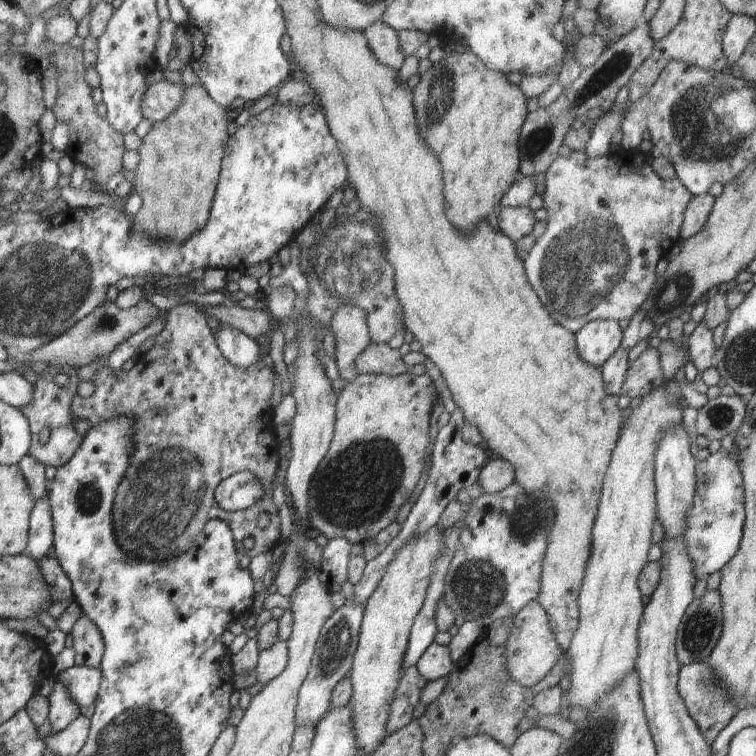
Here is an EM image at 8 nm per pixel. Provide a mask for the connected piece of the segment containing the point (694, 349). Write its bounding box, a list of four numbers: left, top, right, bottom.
[685,322,716,373]

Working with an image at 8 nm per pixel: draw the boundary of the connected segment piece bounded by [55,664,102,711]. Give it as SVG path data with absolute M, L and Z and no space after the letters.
M75 664L59 673L55 673L55 678L64 684L64 688L76 700L81 711L83 707L95 702L102 680L102 673L98 668L82 667Z

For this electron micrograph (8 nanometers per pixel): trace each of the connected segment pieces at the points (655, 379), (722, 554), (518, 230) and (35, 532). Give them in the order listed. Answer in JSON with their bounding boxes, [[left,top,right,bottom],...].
[[620,346,664,399],[684,450,744,578],[498,207,536,242],[26,490,53,560]]

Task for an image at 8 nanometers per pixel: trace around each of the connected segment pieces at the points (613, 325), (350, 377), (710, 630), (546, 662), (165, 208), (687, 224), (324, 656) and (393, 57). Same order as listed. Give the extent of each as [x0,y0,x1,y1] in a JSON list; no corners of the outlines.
[[574,320,623,368],[329,304,371,384],[675,589,724,665],[504,601,564,688],[132,85,228,244],[679,193,716,242],[295,578,364,728],[363,20,405,71]]

